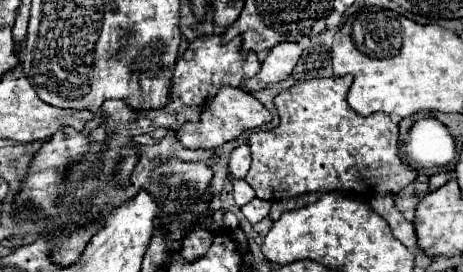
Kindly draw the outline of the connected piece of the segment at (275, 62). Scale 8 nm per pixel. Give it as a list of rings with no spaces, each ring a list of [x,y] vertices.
[[[296,42],[276,44],[274,48],[270,48],[266,60],[262,62],[260,72],[254,78],[244,80],[240,84],[240,88],[246,92],[254,92],[254,90],[260,90],[270,84],[286,80],[290,76],[290,72],[294,70],[300,54],[302,54],[302,48]]]

